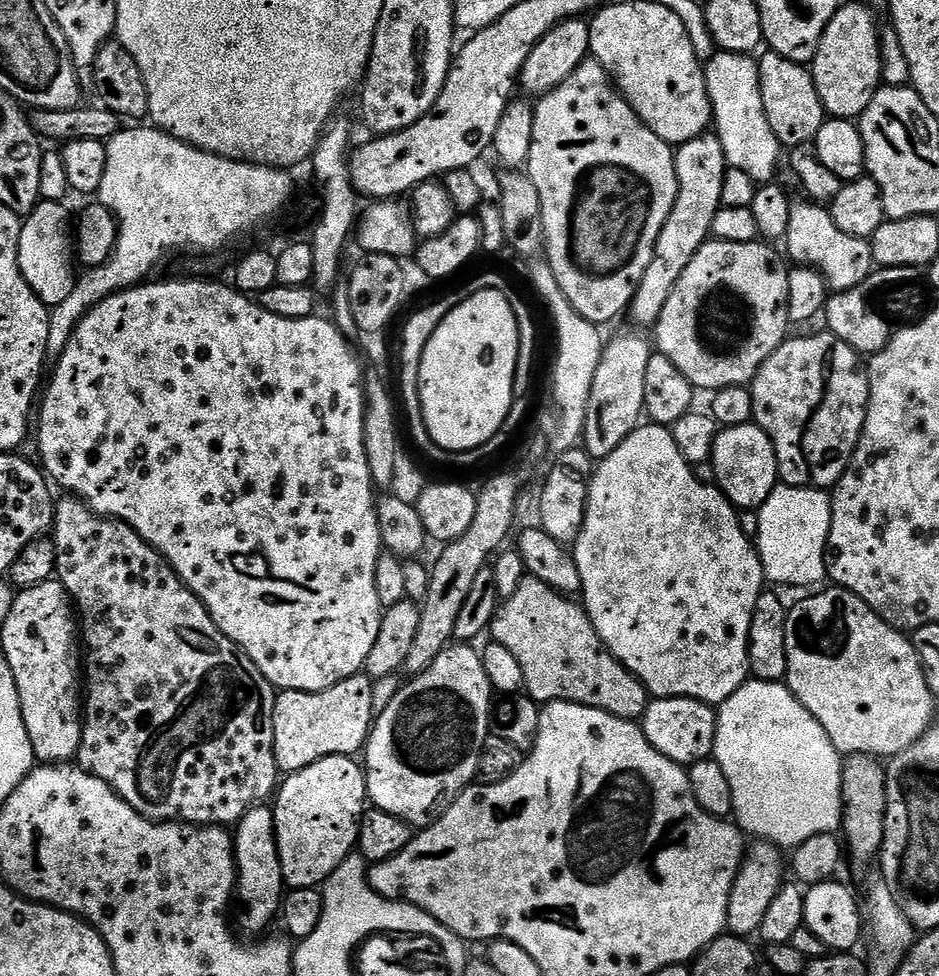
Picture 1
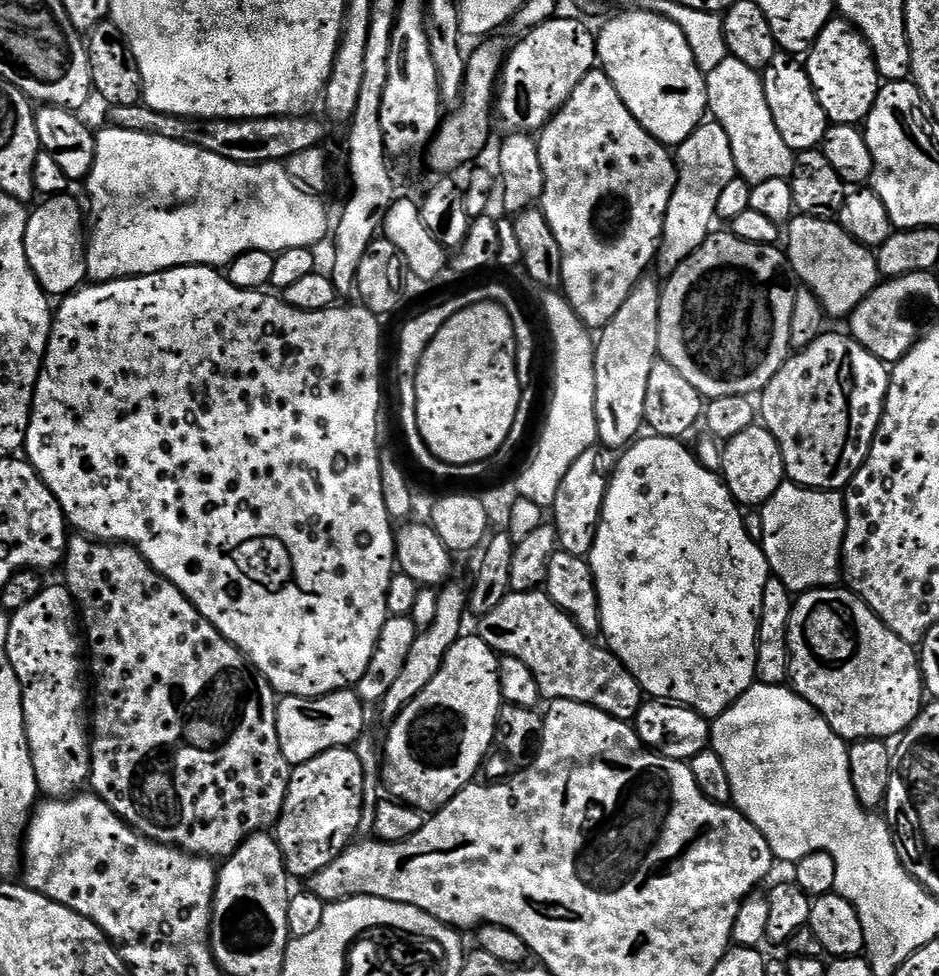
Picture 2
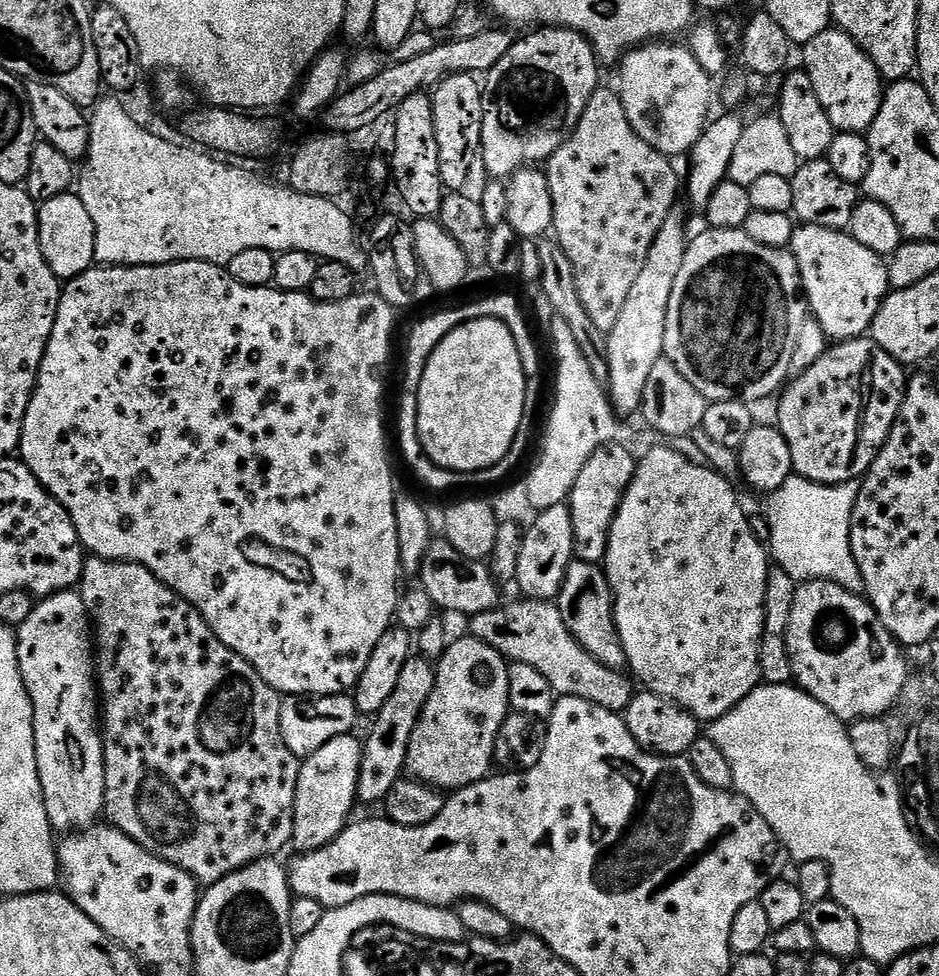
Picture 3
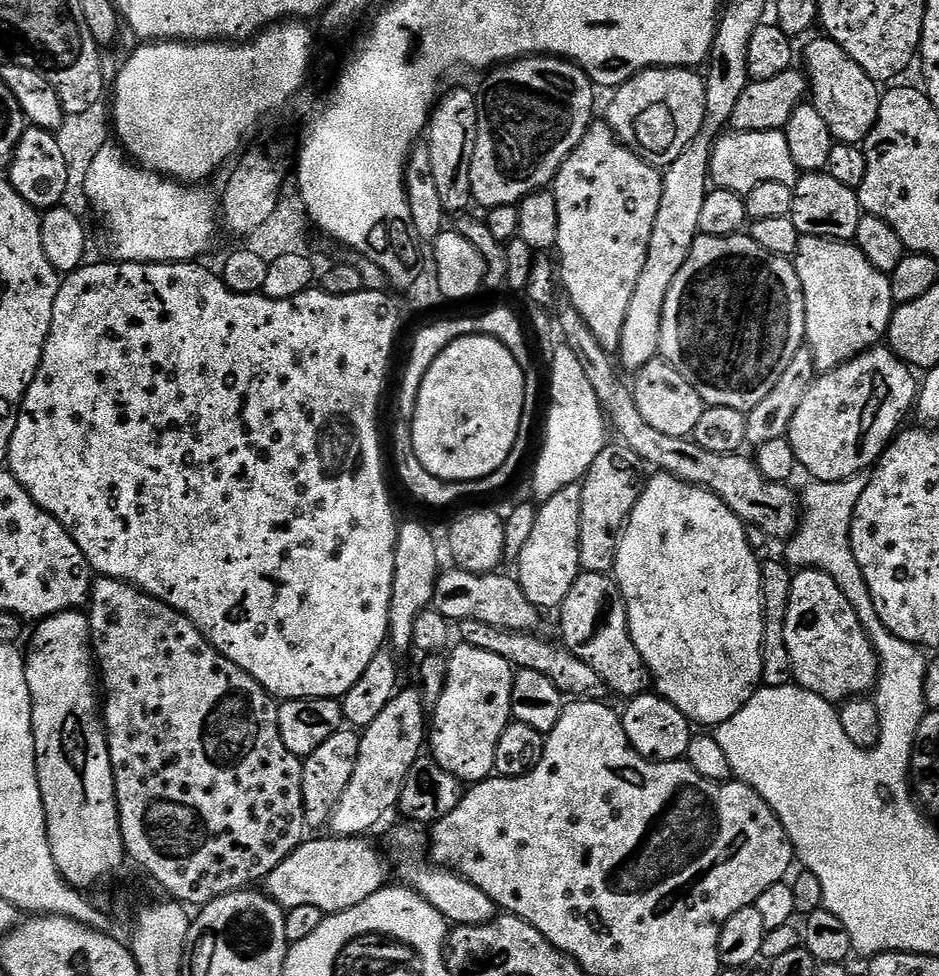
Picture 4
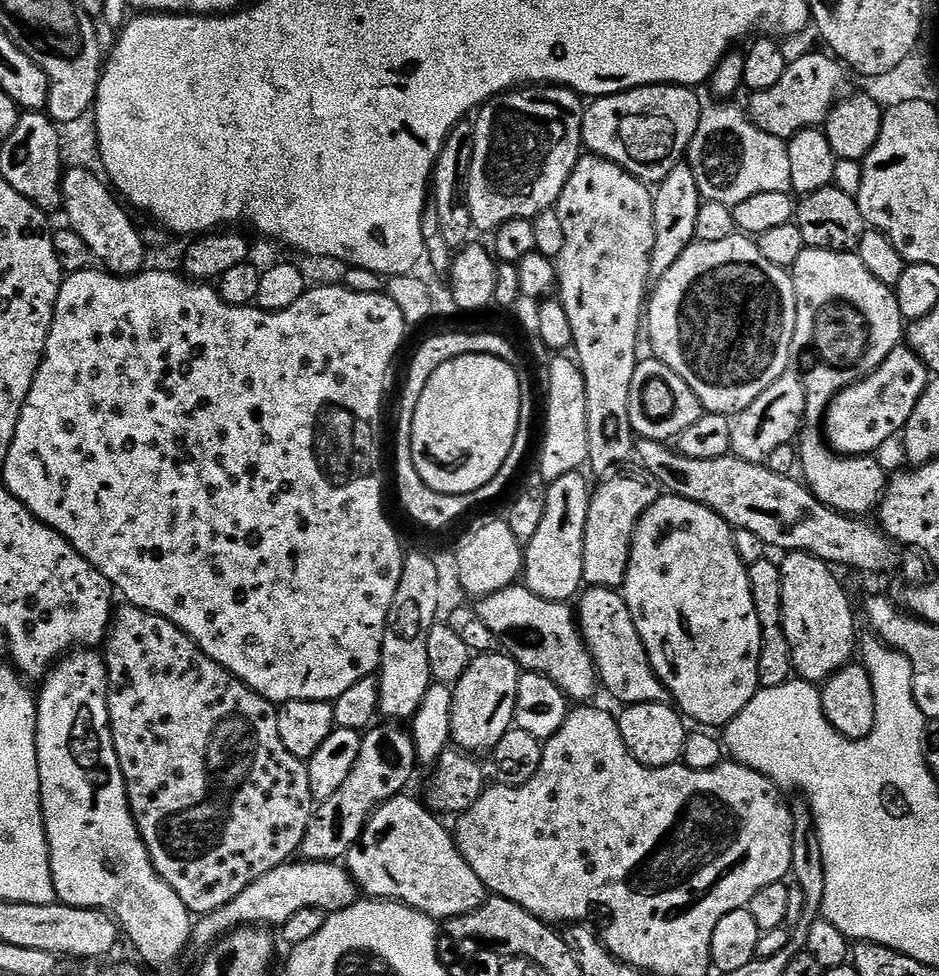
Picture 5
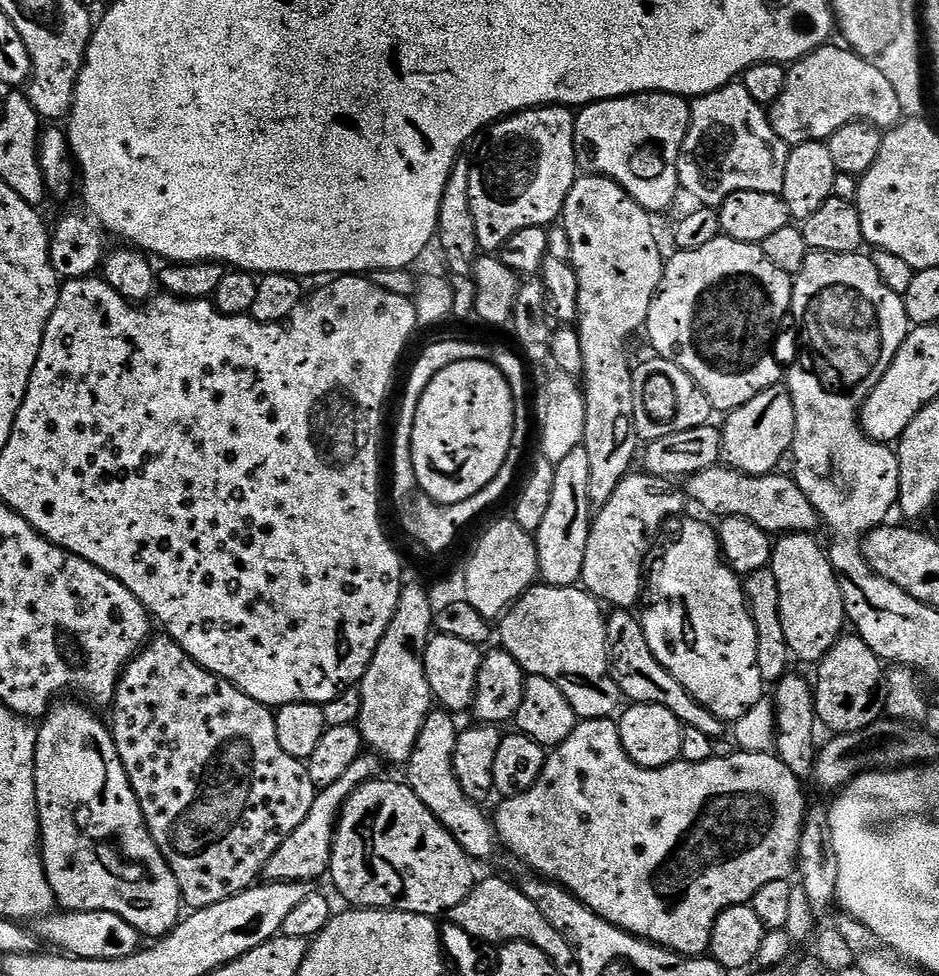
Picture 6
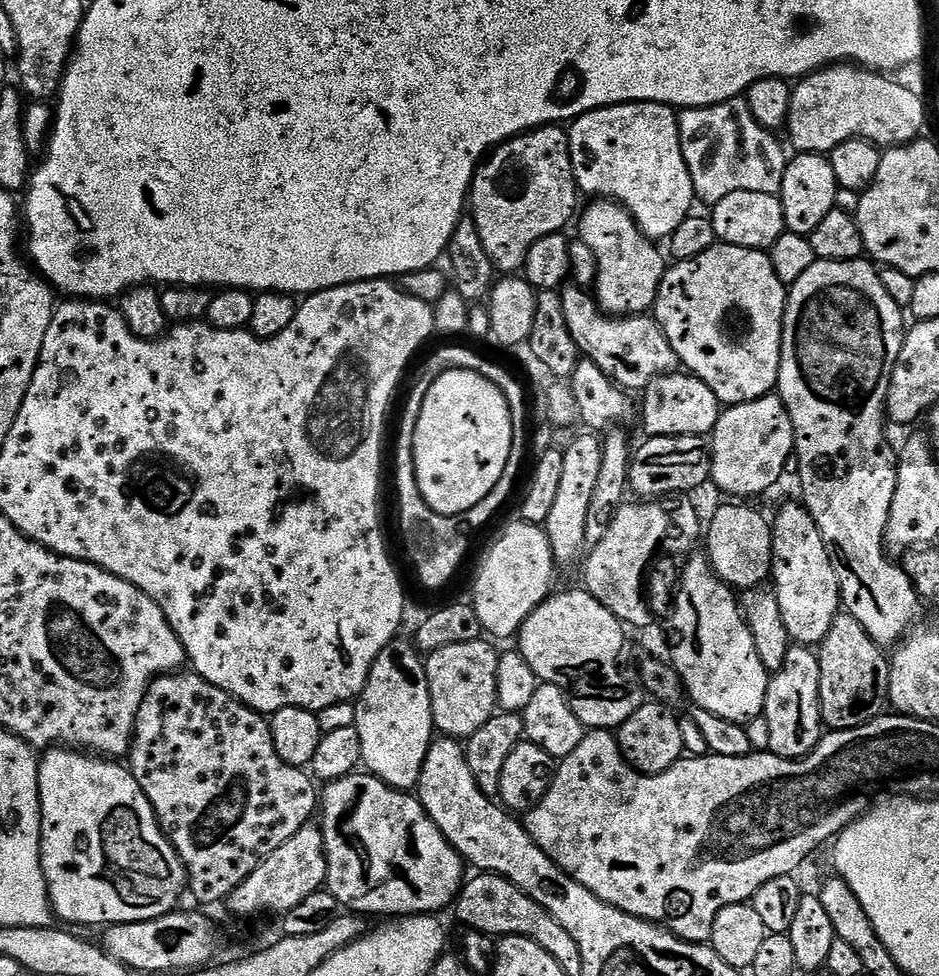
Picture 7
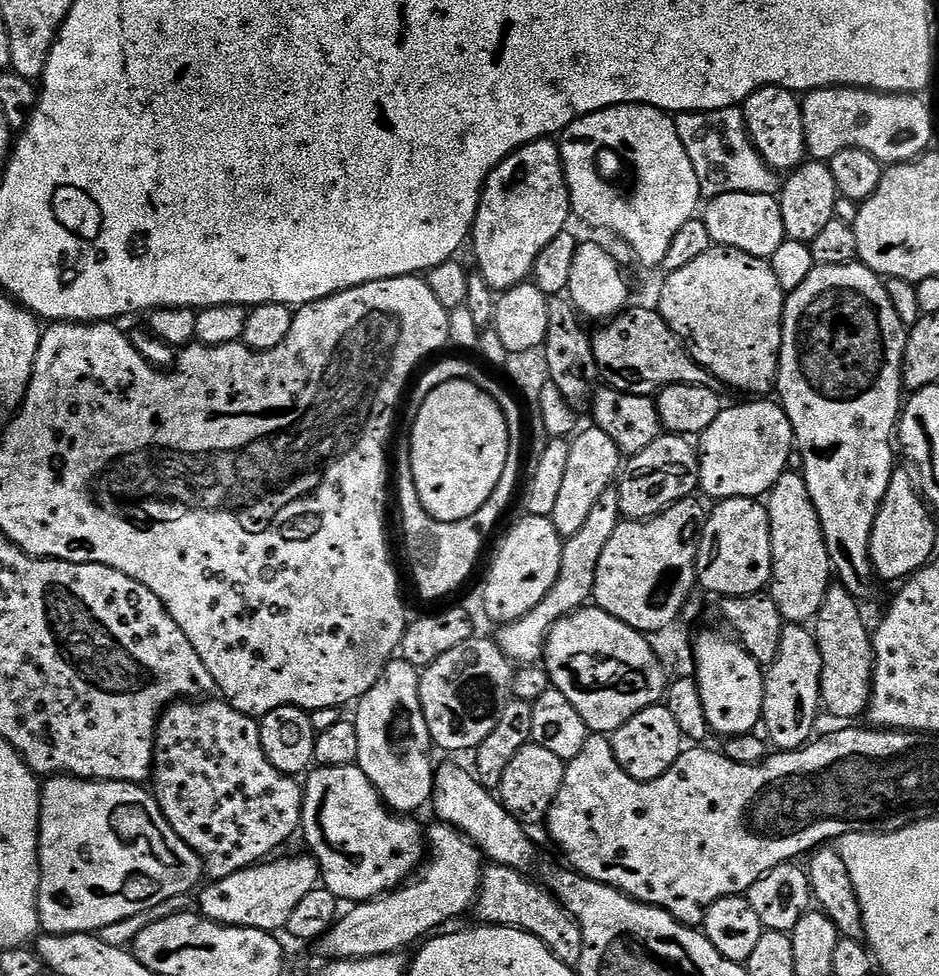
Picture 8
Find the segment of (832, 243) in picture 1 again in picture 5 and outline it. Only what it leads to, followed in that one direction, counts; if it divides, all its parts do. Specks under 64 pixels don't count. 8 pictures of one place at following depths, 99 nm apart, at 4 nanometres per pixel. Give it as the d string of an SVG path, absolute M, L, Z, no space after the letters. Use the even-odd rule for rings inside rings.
M805 247L802 254L798 254L798 262L794 262L791 268L792 281L794 282L794 290L796 291L796 326L797 329L803 330L802 336L804 344L808 349L804 352L804 384L802 383L802 399L804 402L804 414L802 417L805 425L809 424L810 427L805 427L799 433L798 445L800 444L800 468L804 471L802 480L807 487L811 488L812 493L816 496L817 500L822 501L826 507L833 508L835 512L843 512L844 515L853 518L864 518L869 514L867 512L875 513L880 507L880 503L884 498L884 493L888 490L888 481L890 479L889 473L884 473L882 465L876 461L871 455L866 456L850 456L841 454L837 449L830 446L829 441L825 439L816 427L823 425L826 420L826 413L832 406L832 401L844 392L850 386L854 386L859 380L865 380L870 374L874 374L874 370L878 370L878 366L882 366L882 362L886 362L886 358L896 348L901 347L902 341L906 336L906 321L904 315L898 310L898 302L896 301L896 293L891 287L882 282L878 282L878 278L874 278L874 274L870 274L870 270L866 270L866 262L862 262L862 258L856 252L835 252L834 250L826 250L825 248L810 248Z

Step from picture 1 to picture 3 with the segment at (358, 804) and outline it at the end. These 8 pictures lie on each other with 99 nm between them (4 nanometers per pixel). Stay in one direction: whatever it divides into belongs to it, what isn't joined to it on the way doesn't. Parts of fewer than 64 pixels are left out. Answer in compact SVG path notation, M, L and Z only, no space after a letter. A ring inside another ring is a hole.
M355 735L339 736L334 738L334 742L326 742L326 746L322 746L313 756L307 757L301 763L300 773L298 774L298 790L294 794L294 830L292 831L293 849L297 853L303 854L313 852L319 848L324 848L330 842L334 842L334 838L338 838L338 834L342 834L342 830L348 827L352 812L352 806L356 806L358 797L356 790L358 786L358 770L362 762L362 754L364 749L359 739L355 740Z

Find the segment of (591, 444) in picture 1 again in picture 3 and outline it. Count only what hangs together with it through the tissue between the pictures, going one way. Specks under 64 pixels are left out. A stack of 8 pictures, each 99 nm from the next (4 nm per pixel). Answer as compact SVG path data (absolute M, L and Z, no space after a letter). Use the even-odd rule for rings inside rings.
M680 206L667 214L662 228L655 235L654 243L646 256L646 263L626 298L625 306L618 314L618 320L607 333L604 342L608 378L606 390L615 413L624 417L635 415L639 409L642 391L654 368L654 363L663 357L665 340L665 310L669 308L673 293L674 278L678 276L685 258L688 233L686 216ZM624 415L624 416L623 416Z

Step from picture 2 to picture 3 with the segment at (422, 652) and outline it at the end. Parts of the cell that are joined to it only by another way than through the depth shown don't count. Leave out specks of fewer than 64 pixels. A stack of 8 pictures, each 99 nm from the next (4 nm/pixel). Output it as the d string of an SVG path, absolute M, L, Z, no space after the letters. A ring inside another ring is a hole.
M413 658L402 666L402 675L398 677L398 683L394 686L394 694L386 698L386 706L378 710L371 717L372 729L368 737L363 737L362 762L358 770L358 786L356 795L359 803L379 805L390 794L390 786L402 778L405 771L404 763L408 757L410 746L410 734L414 734L414 726L434 690L436 681L435 667L423 658Z

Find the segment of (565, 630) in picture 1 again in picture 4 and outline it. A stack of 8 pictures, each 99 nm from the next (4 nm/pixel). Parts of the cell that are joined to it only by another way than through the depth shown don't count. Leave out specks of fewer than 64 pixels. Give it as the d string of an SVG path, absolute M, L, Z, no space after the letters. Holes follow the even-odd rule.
M465 620L460 628L462 628L461 639L465 643L475 646L476 649L489 650L491 653L498 654L506 658L513 667L536 670L538 673L546 674L560 687L561 692L569 697L588 698L596 694L596 691L601 691L600 675L563 646L555 648L552 643L536 637L536 634L507 632L477 620Z

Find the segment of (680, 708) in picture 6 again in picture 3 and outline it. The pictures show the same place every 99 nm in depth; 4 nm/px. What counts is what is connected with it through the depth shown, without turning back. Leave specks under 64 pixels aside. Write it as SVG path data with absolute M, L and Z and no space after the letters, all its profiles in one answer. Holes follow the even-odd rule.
M573 559L554 603L561 612L566 630L595 660L607 668L620 670L625 667L624 651L616 633L616 616L612 613L612 587L600 564L587 564L585 560Z

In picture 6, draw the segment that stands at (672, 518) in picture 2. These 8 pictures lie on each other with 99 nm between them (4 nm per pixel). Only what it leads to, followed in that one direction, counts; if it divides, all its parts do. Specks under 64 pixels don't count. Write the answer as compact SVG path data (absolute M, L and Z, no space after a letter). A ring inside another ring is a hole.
M688 520L680 528L680 537L669 546L656 569L651 569L652 588L657 600L639 617L650 650L688 693L718 719L735 722L742 719L765 695L766 685L760 673L758 634L744 597L741 577L728 567L720 551L717 529L700 520Z

